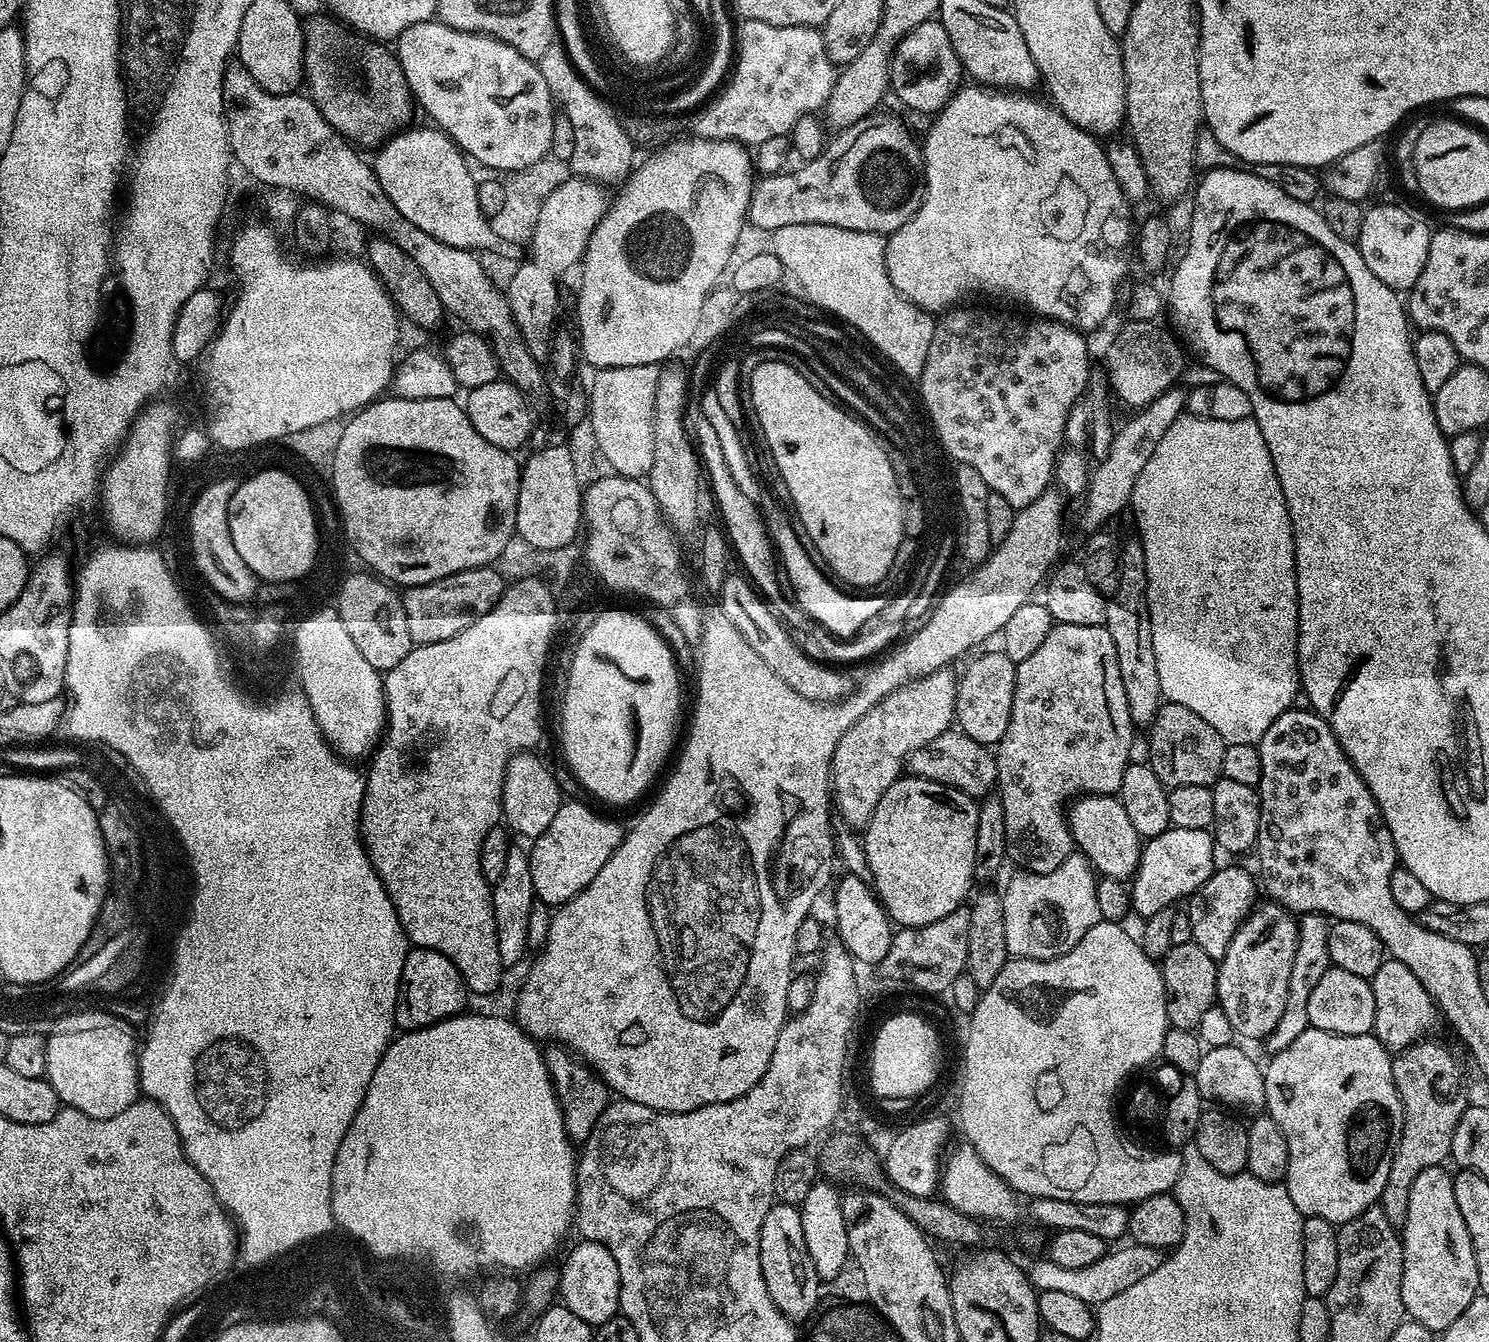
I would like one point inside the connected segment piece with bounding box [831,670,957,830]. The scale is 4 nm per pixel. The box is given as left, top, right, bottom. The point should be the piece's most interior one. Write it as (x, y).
(869, 758)

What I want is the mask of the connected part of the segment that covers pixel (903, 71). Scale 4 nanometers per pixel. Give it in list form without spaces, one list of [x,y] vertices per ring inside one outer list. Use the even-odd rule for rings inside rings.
[[[933,18],[914,26],[897,42],[892,54],[892,79],[890,92],[897,96],[912,112],[935,114],[946,107],[957,88],[961,87],[962,69],[954,46],[950,46],[950,34]]]

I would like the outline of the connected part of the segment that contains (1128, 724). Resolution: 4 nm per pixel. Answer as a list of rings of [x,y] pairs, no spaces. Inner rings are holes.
[[[1053,623],[1050,634],[1042,641],[1042,646],[1026,662],[1017,664],[1016,681],[1014,682],[1014,706],[1010,710],[1010,726],[1006,726],[1006,734],[995,745],[994,755],[997,764],[998,795],[1002,809],[1005,810],[1007,859],[1017,864],[1017,869],[1038,874],[1050,874],[1066,862],[1068,856],[1073,855],[1072,832],[1068,829],[1066,805],[1073,798],[1085,794],[1093,796],[1115,796],[1122,786],[1122,774],[1126,774],[1126,766],[1132,760],[1132,742],[1134,739],[1134,725],[1130,706],[1126,702],[1126,690],[1122,690],[1122,674],[1118,670],[1118,654],[1114,650],[1114,638],[1110,638],[1107,628],[1103,624],[1098,626],[1070,626],[1069,624]]]

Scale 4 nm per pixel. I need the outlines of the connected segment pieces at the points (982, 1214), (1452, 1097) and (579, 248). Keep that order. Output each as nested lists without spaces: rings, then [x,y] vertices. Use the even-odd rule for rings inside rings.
[[[960,1142],[960,1145],[950,1152],[943,1157],[942,1175],[938,1185],[939,1191],[944,1191],[944,1203],[961,1212],[963,1216],[981,1222],[999,1222],[1004,1225],[1019,1218],[1021,1197],[990,1166],[986,1166],[974,1146]]]
[[[1432,1039],[1416,1041],[1392,1061],[1394,1086],[1400,1095],[1404,1121],[1378,1207],[1398,1230],[1403,1229],[1406,1210],[1410,1210],[1410,1186],[1414,1186],[1414,1178],[1422,1170],[1443,1165],[1451,1157],[1458,1118],[1470,1106],[1470,1099],[1464,1093],[1464,1072],[1459,1058],[1446,1045]]]
[[[573,178],[562,186],[551,189],[541,206],[530,241],[532,257],[526,262],[518,263],[517,273],[506,289],[516,329],[526,342],[528,353],[536,361],[544,362],[548,359],[549,340],[552,336],[550,328],[556,318],[556,307],[560,304],[556,279],[567,268],[575,269],[583,260],[593,230],[608,212],[610,195],[608,196],[607,190],[609,189],[603,183],[585,178]]]

